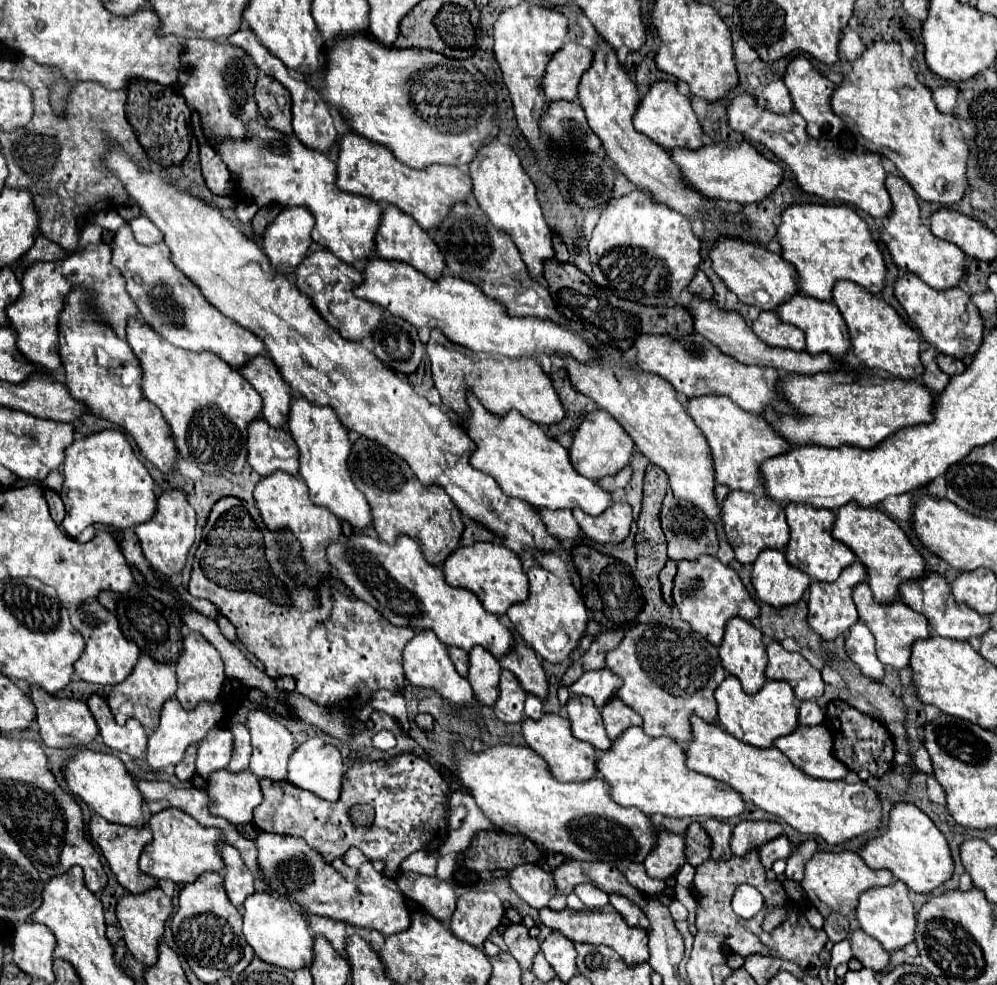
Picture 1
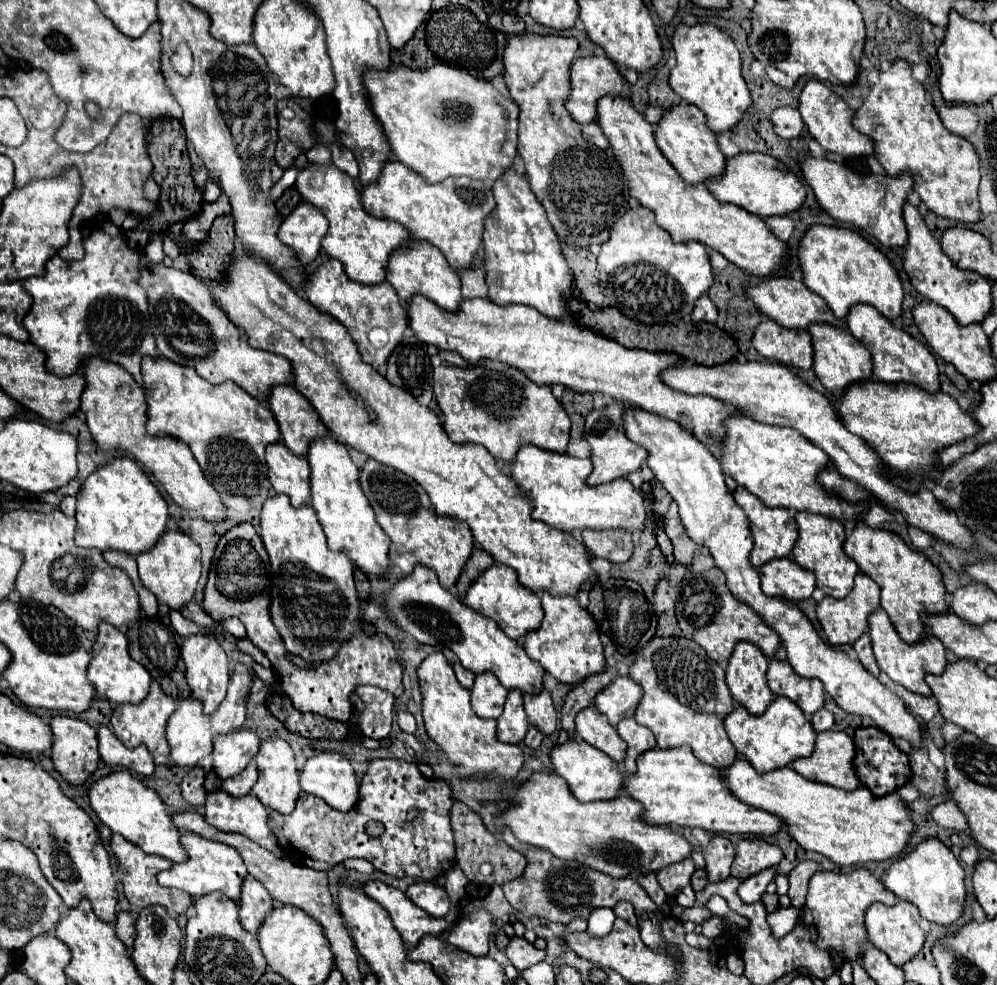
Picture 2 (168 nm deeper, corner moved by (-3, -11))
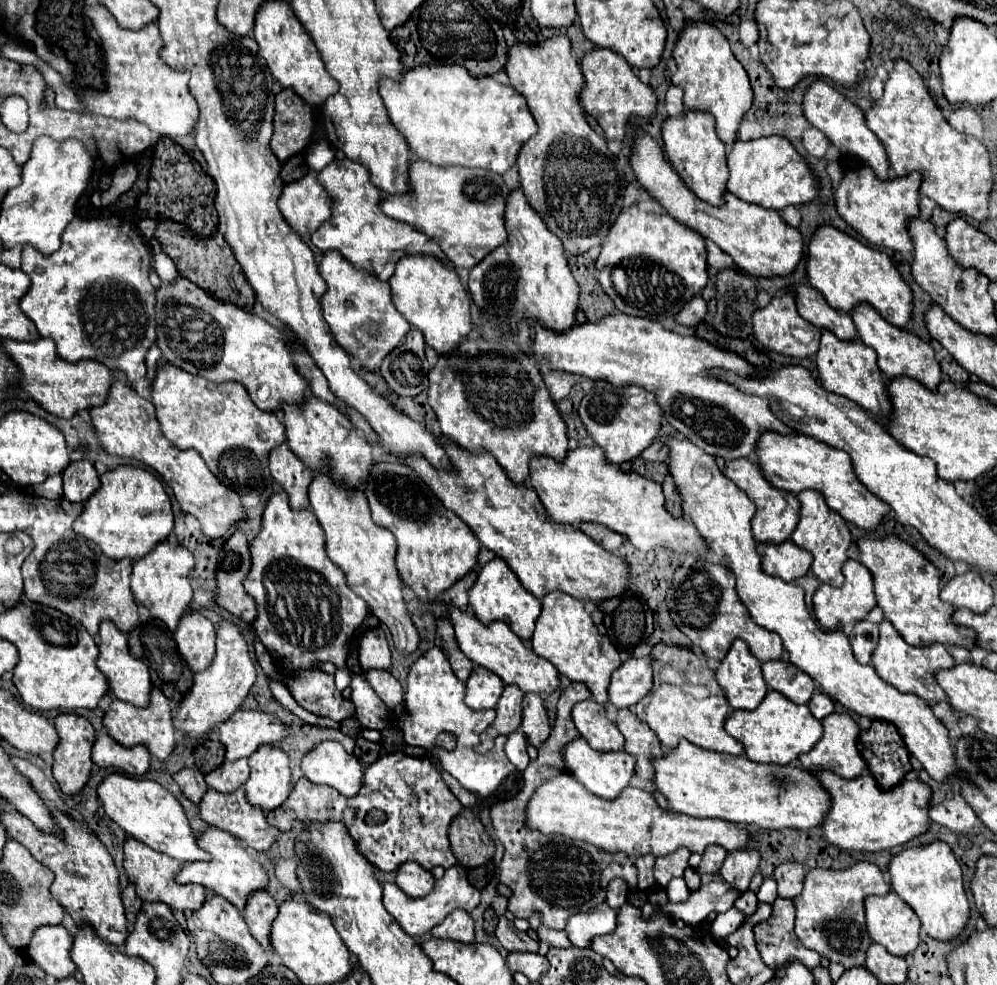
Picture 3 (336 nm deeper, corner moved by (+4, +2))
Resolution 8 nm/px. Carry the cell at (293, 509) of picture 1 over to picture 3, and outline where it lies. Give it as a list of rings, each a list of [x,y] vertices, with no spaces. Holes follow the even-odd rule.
[[[284,491],[272,493],[264,513],[260,533],[252,541],[252,569],[248,579],[244,579],[244,587],[248,595],[254,597],[258,619],[252,623],[258,639],[268,647],[270,655],[276,659],[284,659],[290,671],[296,669],[312,669],[314,661],[330,661],[338,667],[336,671],[336,687],[344,691],[350,685],[350,675],[346,671],[346,641],[348,637],[362,625],[368,615],[368,603],[360,599],[348,585],[344,571],[336,567],[336,563],[328,557],[324,547],[324,531],[312,513],[312,509],[292,509],[288,505],[288,497]]]

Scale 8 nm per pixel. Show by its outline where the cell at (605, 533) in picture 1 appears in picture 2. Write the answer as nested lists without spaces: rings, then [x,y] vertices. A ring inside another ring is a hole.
[[[583,530],[583,542],[589,552],[599,558],[607,558],[615,564],[623,564],[633,554],[633,538],[625,530]]]

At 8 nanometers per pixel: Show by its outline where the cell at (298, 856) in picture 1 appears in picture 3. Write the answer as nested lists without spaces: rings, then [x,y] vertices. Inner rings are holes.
[[[454,865],[454,867],[446,869],[442,879],[436,881],[436,889],[432,891],[432,895],[426,895],[426,897],[420,897],[420,899],[412,899],[408,895],[404,895],[404,891],[400,891],[400,887],[396,887],[396,883],[382,883],[382,891],[384,891],[384,907],[386,907],[386,911],[412,937],[414,935],[416,937],[426,937],[430,933],[430,929],[436,927],[438,923],[442,923],[444,917],[448,913],[452,913],[454,909],[472,911],[480,903],[480,891],[474,889],[468,883],[466,869],[462,865]]]

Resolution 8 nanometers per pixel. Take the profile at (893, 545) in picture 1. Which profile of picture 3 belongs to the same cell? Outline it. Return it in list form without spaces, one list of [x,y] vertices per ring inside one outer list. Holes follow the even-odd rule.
[[[884,535],[880,539],[862,537],[858,539],[858,561],[870,569],[874,577],[876,601],[884,611],[884,617],[910,645],[932,645],[950,643],[966,649],[974,649],[976,635],[972,631],[956,627],[950,619],[954,607],[944,603],[940,595],[940,573],[918,549],[908,545],[896,535]]]

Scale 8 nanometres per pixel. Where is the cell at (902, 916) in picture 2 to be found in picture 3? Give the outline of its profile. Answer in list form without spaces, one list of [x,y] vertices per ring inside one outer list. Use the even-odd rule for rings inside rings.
[[[890,891],[884,897],[866,897],[866,929],[874,943],[886,947],[892,955],[906,957],[920,945],[920,919],[916,919],[916,913],[904,903],[894,891]]]

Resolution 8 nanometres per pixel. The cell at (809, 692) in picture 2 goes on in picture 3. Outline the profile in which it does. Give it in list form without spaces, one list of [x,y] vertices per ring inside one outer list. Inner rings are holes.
[[[766,661],[762,663],[762,675],[770,689],[780,691],[794,703],[808,703],[814,695],[814,681],[790,661]]]

